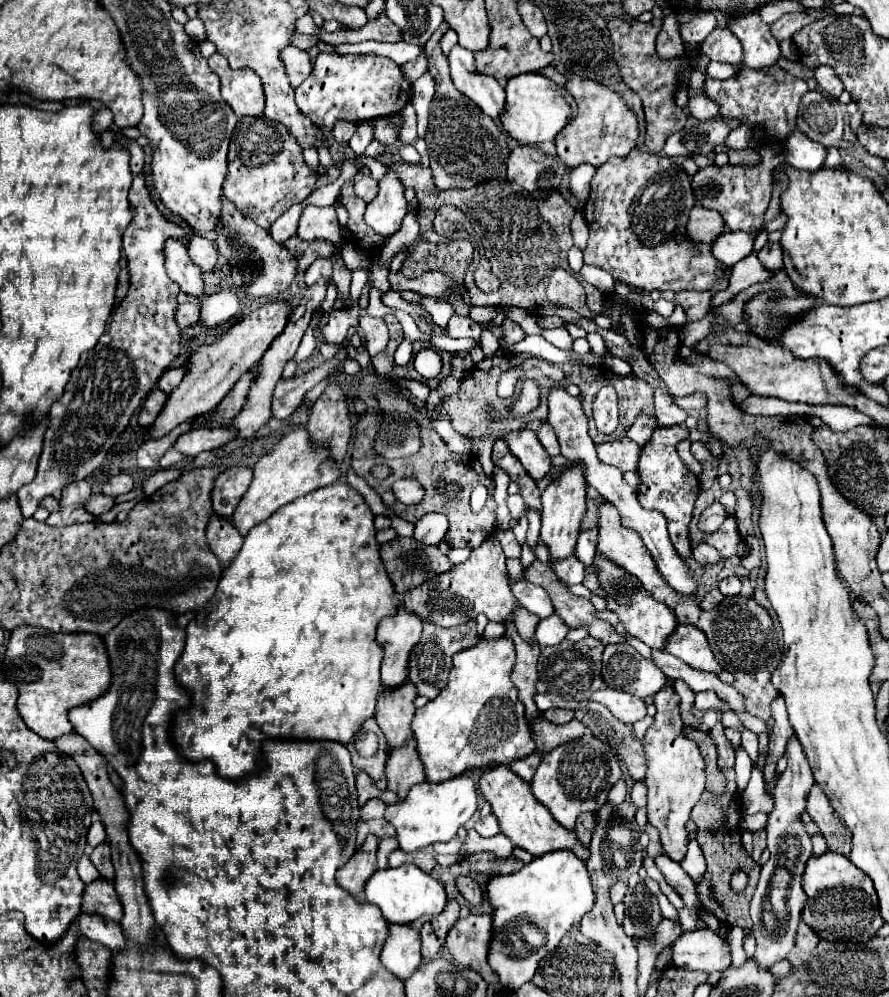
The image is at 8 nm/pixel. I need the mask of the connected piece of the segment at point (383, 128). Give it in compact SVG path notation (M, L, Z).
M385 118L377 120L377 124L375 124L375 140L379 140L381 144L387 144L387 146L397 140L397 132L389 124L389 120L385 120Z

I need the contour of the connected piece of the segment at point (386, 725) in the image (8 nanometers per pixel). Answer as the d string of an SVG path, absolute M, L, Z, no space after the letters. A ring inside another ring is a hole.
M407 682L407 686L399 686L395 694L381 694L377 700L375 720L391 748L401 748L413 740L409 724L415 714L415 698L417 690L411 682Z

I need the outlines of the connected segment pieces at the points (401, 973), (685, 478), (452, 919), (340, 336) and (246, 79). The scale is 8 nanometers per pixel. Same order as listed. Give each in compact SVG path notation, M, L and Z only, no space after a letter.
M389 926L389 938L381 952L381 964L399 980L407 980L421 964L421 938L409 926Z
M681 426L671 428L655 428L651 440L643 446L637 474L641 478L639 484L639 502L643 508L659 510L667 518L667 528L671 542L681 556L691 556L691 542L689 542L689 522L693 516L693 504L699 494L699 480L697 476L683 466L679 454L677 454L677 442L683 438L689 438L689 430Z
M449 898L447 910L443 910L443 914L441 914L439 918L433 918L433 920L431 920L433 932L435 932L437 940L441 942L441 946L445 944L445 936L447 936L447 932L455 926L457 920L459 920L459 904L457 904L453 898Z
M351 308L351 312L341 310L341 318L331 318L321 330L321 342L341 344L351 326L357 326L357 308Z
M217 52L209 58L209 68L221 78L221 96L237 116L263 114L263 86L253 70L231 70L227 58Z

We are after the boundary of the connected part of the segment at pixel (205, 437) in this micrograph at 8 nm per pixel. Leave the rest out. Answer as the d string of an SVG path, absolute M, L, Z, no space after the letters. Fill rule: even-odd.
M235 426L227 428L209 428L209 430L193 430L187 434L181 434L175 442L175 448L187 456L197 456L203 450L219 448L231 440L239 438L239 430Z

